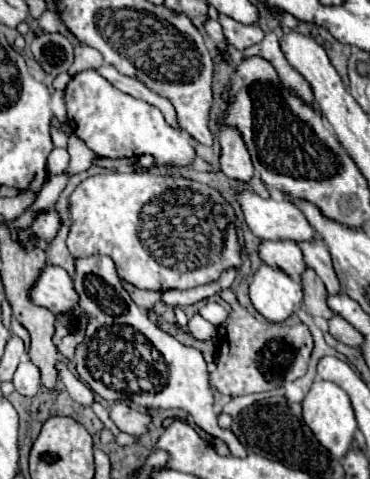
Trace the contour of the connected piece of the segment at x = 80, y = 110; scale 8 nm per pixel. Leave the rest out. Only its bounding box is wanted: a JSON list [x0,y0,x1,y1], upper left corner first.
[66,69,196,165]

